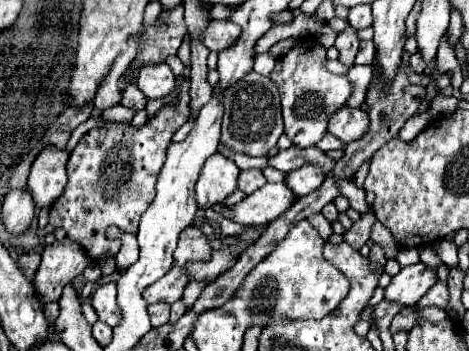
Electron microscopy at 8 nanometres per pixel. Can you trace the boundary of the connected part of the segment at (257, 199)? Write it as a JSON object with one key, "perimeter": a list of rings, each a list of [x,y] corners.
{"perimeter":[[[284,182],[266,184],[254,194],[246,196],[242,202],[224,210],[222,216],[244,226],[258,226],[276,220],[294,202],[294,192],[288,190]]]}

